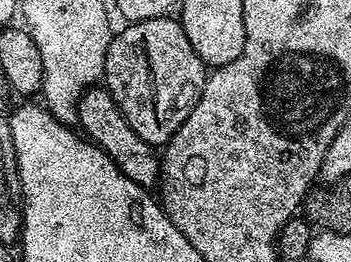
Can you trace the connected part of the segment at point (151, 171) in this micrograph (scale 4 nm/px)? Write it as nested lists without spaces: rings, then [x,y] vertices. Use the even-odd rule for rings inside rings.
[[[97,84],[81,96],[76,117],[79,129],[96,145],[102,147],[110,156],[110,160],[118,164],[120,171],[130,176],[130,180],[134,180],[134,184],[152,188],[159,183],[161,155],[147,142],[143,142],[134,132],[134,128],[130,128],[130,124],[117,108],[112,93],[103,85]]]

